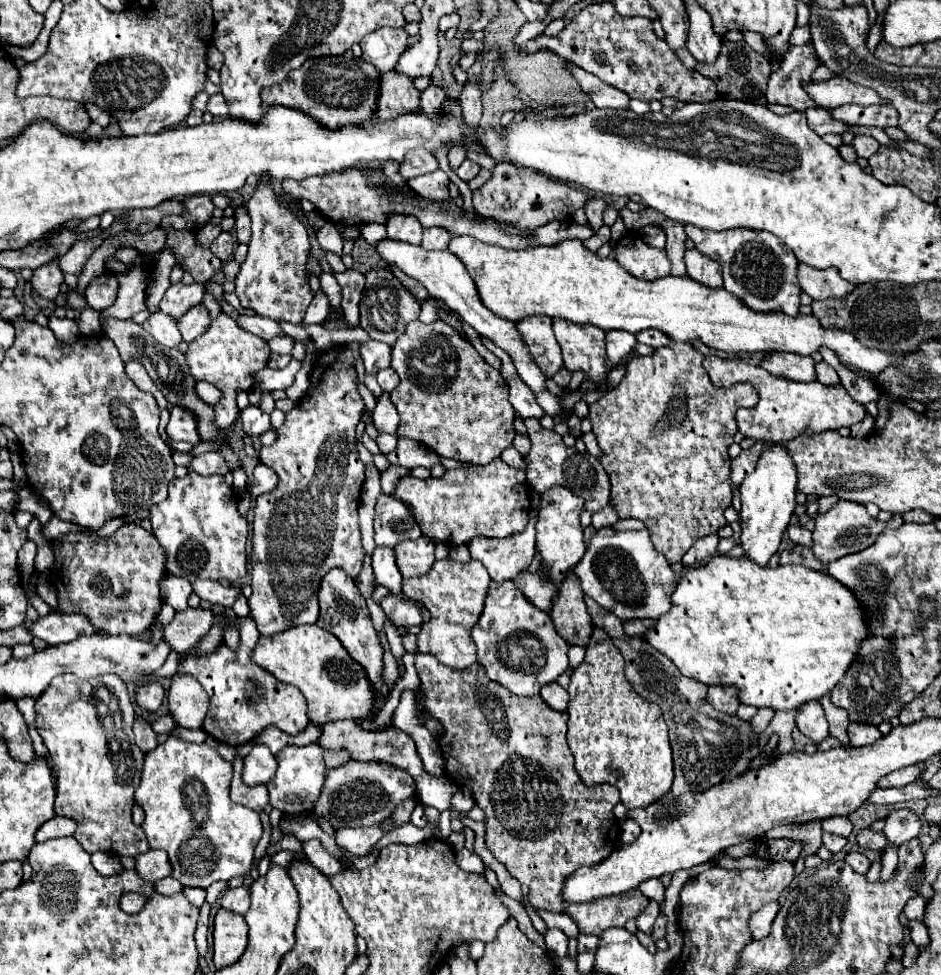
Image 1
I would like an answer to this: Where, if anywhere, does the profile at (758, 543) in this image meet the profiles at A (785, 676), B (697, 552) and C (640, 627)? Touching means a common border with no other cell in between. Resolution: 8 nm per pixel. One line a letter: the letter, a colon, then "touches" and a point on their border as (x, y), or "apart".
A: touches (755, 562)
B: apart
C: apart

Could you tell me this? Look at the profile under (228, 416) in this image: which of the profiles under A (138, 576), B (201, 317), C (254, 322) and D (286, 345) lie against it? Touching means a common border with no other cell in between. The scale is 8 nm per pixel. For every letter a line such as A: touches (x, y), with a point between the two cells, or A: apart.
A: apart
B: touches (202, 333)
C: touches (250, 331)
D: touches (268, 346)

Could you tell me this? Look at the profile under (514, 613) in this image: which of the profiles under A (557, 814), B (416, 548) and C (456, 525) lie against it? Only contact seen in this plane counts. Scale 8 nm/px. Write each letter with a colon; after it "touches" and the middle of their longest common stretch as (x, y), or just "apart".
A: touches (502, 685)
B: apart
C: apart

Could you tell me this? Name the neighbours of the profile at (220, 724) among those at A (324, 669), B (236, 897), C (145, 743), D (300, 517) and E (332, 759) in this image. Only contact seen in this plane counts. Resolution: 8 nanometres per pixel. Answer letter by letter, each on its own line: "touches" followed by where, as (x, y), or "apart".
A: touches (279, 680)
B: apart
C: apart
D: touches (255, 624)
E: apart

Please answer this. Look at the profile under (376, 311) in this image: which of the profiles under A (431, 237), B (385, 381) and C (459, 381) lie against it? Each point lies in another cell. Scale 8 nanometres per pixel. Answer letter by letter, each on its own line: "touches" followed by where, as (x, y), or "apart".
A: apart
B: apart
C: touches (403, 330)

